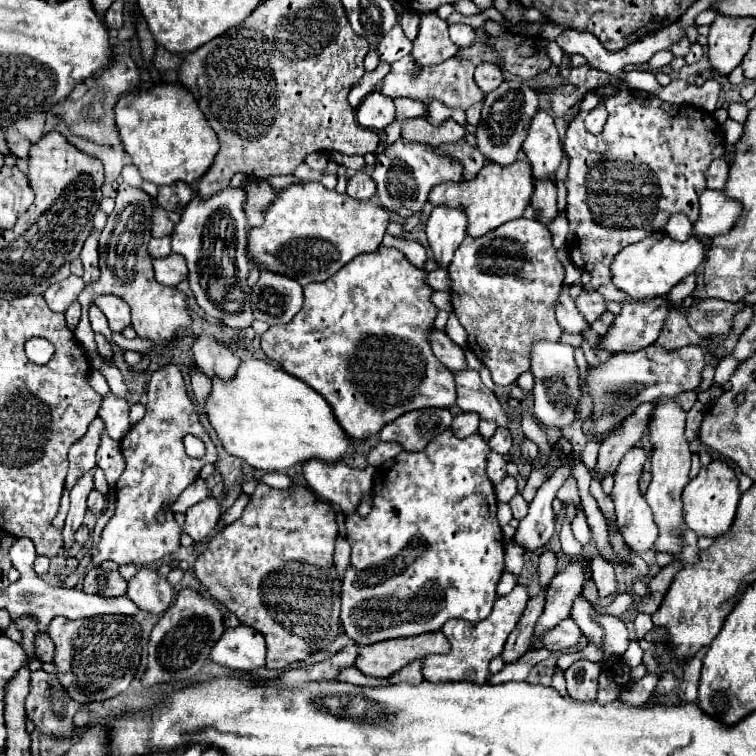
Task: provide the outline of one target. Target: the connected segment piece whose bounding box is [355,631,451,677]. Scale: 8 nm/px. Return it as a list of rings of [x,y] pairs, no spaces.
[[[441,631],[417,637],[399,637],[361,647],[355,667],[371,677],[389,677],[415,659],[447,651],[451,651],[451,643]]]

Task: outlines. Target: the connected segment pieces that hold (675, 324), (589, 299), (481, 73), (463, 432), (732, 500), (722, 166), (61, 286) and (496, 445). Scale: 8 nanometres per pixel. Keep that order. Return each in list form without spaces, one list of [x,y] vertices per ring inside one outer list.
[[[673,309],[671,315],[667,317],[663,331],[659,335],[659,339],[655,341],[657,345],[661,345],[663,349],[679,349],[685,345],[695,345],[701,341],[701,335],[697,335],[689,325],[687,319],[681,311]]]
[[[581,293],[575,301],[575,305],[579,307],[579,311],[583,313],[583,317],[593,323],[597,321],[603,313],[607,313],[607,299],[601,293]]]
[[[481,61],[475,69],[475,83],[483,93],[493,91],[495,87],[499,87],[499,83],[503,83],[503,67],[499,63]]]
[[[461,413],[461,415],[457,415],[457,417],[453,419],[451,431],[453,431],[459,439],[465,439],[465,437],[477,433],[479,423],[481,423],[481,417],[479,417],[479,415],[475,415],[475,413]]]
[[[721,459],[711,461],[707,467],[701,467],[697,477],[693,477],[687,487],[683,489],[683,513],[685,523],[689,529],[693,529],[699,537],[721,537],[729,531],[737,505],[739,505],[739,481],[735,471]]]
[[[723,155],[719,159],[715,159],[715,163],[711,163],[709,171],[707,171],[707,187],[709,189],[725,189],[727,177],[729,177],[729,155]]]
[[[69,275],[67,279],[63,279],[61,283],[51,285],[43,297],[47,297],[47,305],[57,311],[57,313],[65,313],[69,309],[69,305],[73,301],[77,301],[79,293],[85,289],[85,281],[83,277],[77,275]]]
[[[497,429],[495,435],[489,439],[489,445],[495,453],[501,453],[501,455],[507,455],[509,449],[511,449],[511,433],[509,429]]]

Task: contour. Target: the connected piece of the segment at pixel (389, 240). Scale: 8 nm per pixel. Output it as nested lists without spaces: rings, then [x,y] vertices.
[[[385,235],[383,245],[385,245],[385,247],[395,247],[395,249],[403,251],[405,257],[407,257],[407,261],[413,263],[415,267],[419,267],[419,269],[425,267],[427,251],[425,251],[425,247],[423,247],[419,241],[407,241],[407,239],[397,239],[397,237],[393,237],[393,235]]]

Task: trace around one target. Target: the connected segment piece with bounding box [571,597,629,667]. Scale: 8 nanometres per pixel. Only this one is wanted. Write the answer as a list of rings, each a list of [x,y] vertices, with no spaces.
[[[575,599],[575,607],[571,609],[571,617],[575,623],[579,623],[583,635],[589,639],[589,643],[603,649],[601,665],[615,667],[627,651],[629,645],[629,633],[625,623],[609,613],[597,613],[595,607],[585,599]]]

